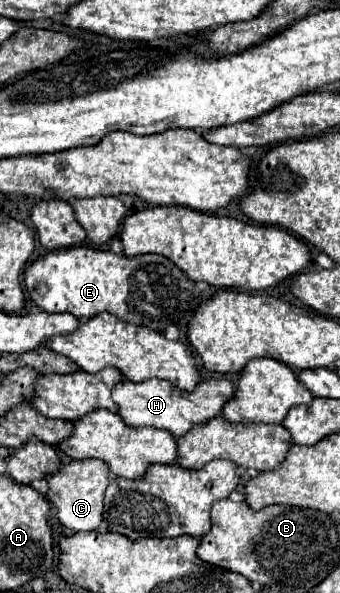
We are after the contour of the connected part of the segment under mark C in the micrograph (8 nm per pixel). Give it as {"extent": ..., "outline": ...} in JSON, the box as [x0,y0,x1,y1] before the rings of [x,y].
{"extent":[44,459,110,531],"outline":[[[80,459],[62,463],[54,475],[44,477],[48,483],[46,499],[52,507],[56,507],[56,519],[60,525],[72,531],[96,531],[102,523],[104,511],[104,491],[106,483],[110,483],[110,471],[106,471],[106,463],[98,463],[94,459]]]}

